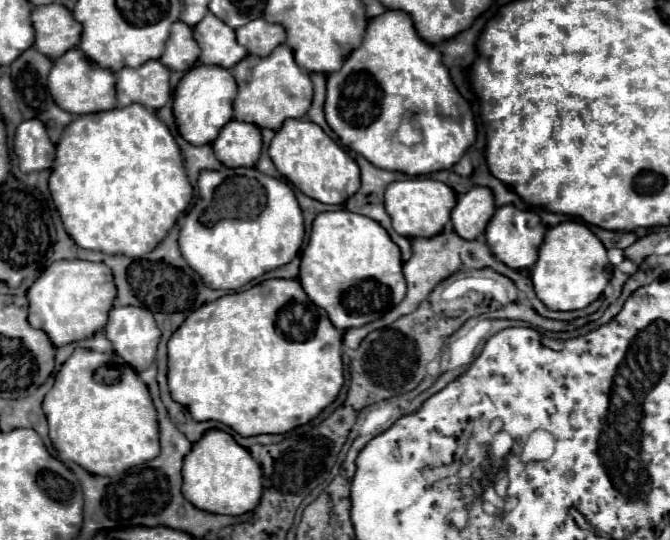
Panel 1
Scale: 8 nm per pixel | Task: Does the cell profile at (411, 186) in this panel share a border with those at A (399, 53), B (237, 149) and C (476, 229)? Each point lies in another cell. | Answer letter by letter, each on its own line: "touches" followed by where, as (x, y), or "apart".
A: touches (418, 176)
B: apart
C: touches (453, 208)

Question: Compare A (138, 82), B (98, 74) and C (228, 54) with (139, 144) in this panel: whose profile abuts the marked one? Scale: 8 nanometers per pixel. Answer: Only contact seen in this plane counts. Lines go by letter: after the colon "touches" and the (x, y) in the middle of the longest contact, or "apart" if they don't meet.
A: touches (140, 104)
B: touches (95, 112)
C: apart

